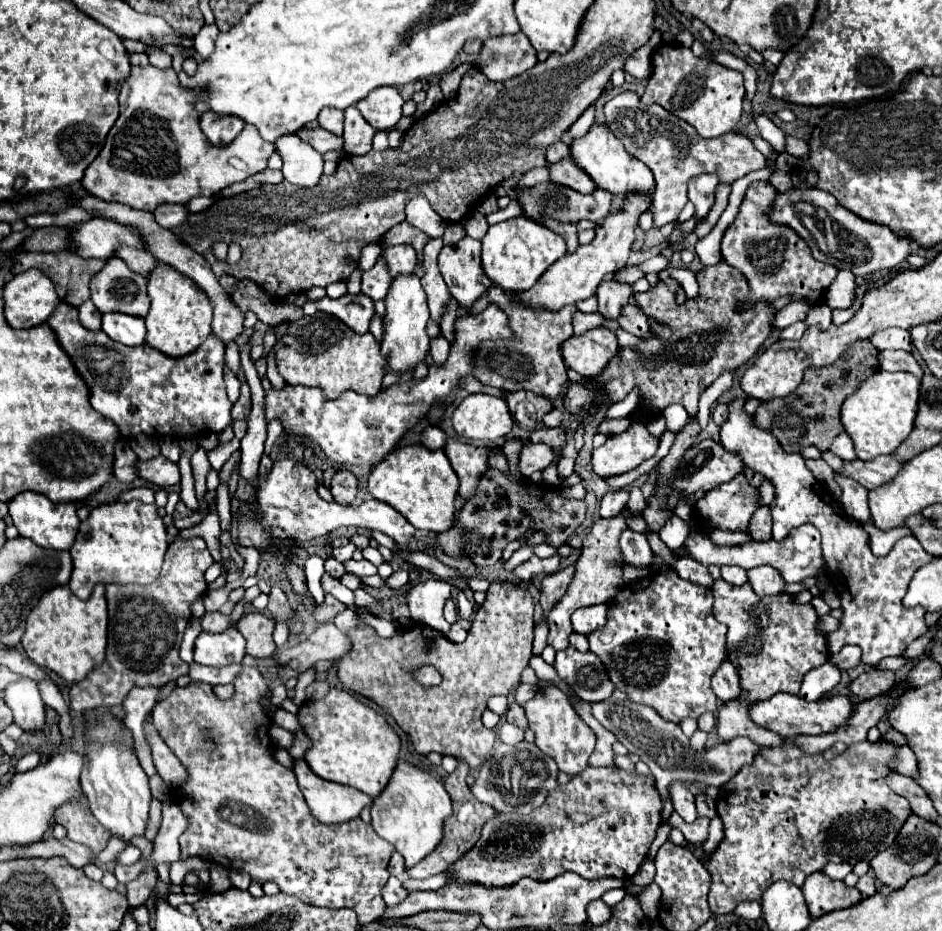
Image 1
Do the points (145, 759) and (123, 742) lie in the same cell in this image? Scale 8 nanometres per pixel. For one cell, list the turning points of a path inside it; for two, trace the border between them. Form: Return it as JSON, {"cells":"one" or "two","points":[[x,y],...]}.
{"cells":"two","points":[[125,721],[127,727],[132,732],[134,740],[134,752],[138,757],[139,763],[142,765],[142,768],[145,770],[145,773],[150,778]]}

